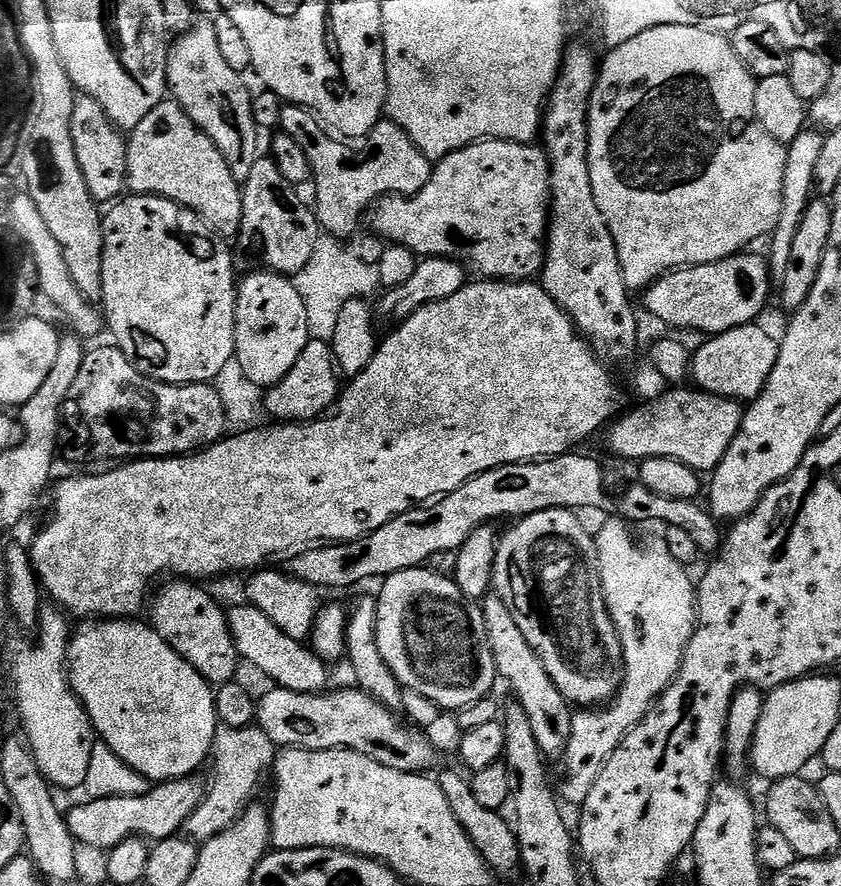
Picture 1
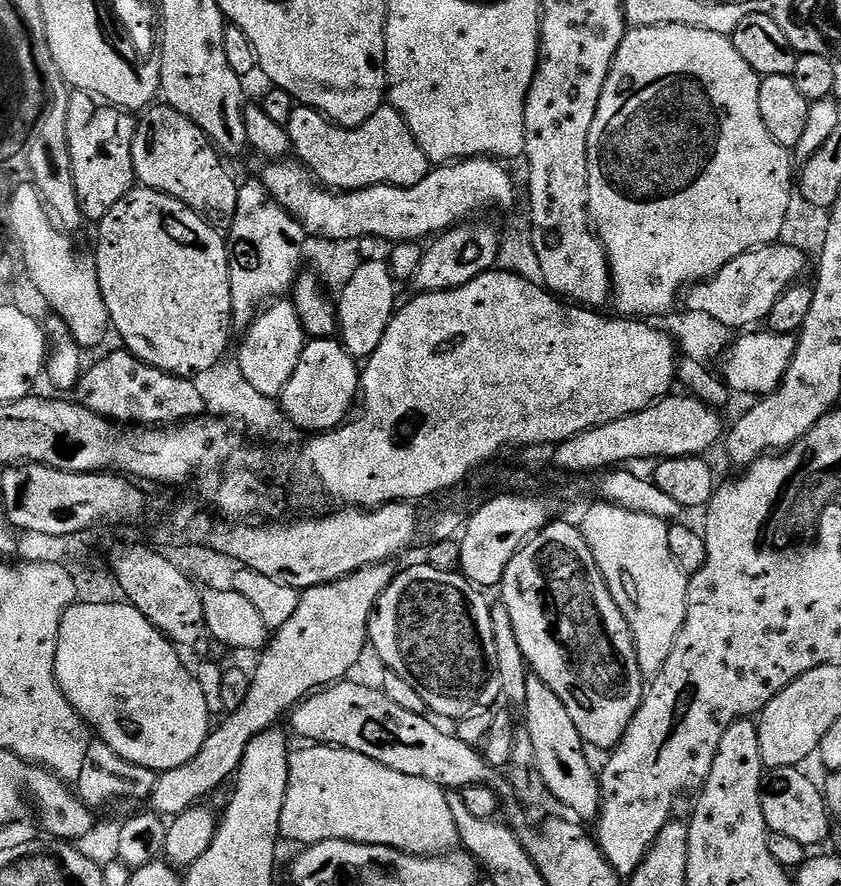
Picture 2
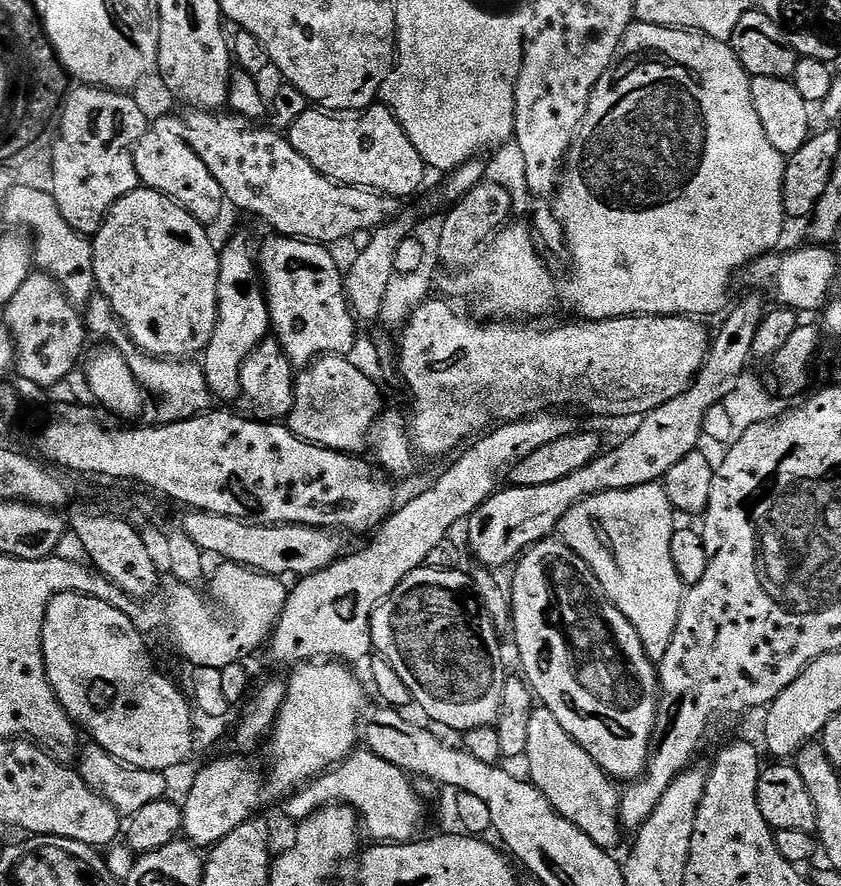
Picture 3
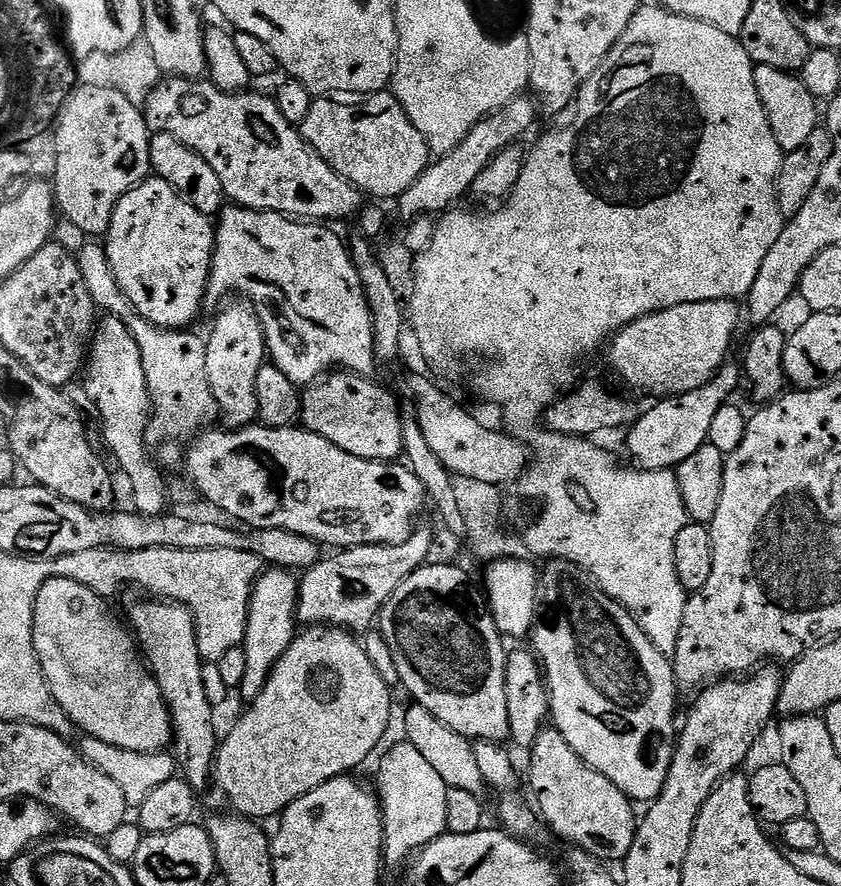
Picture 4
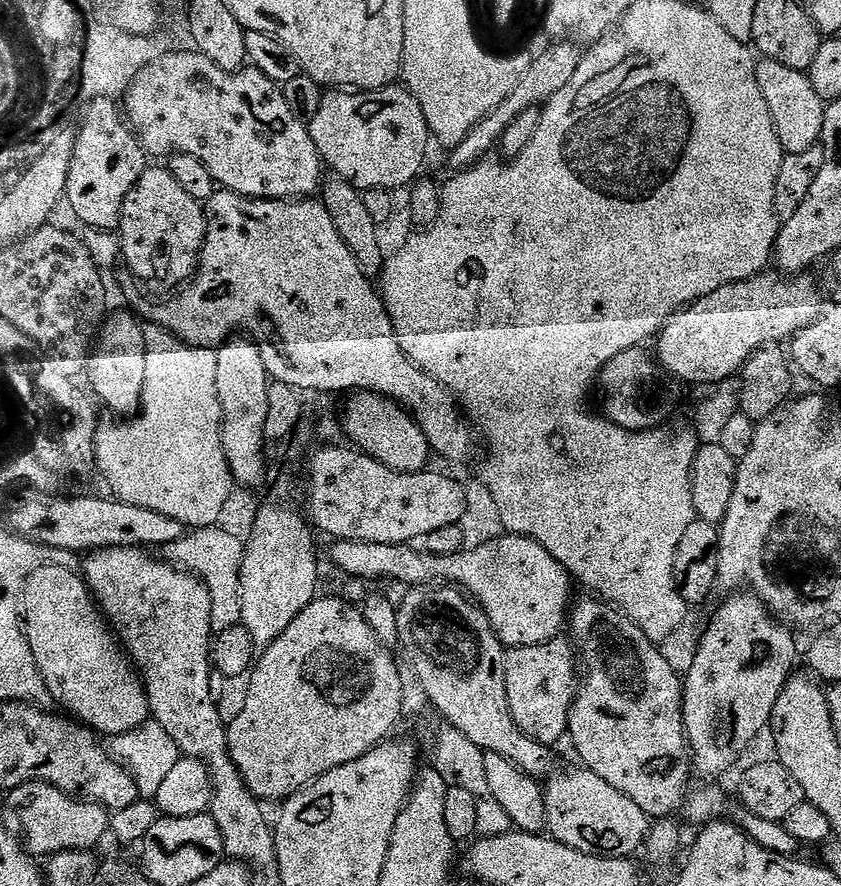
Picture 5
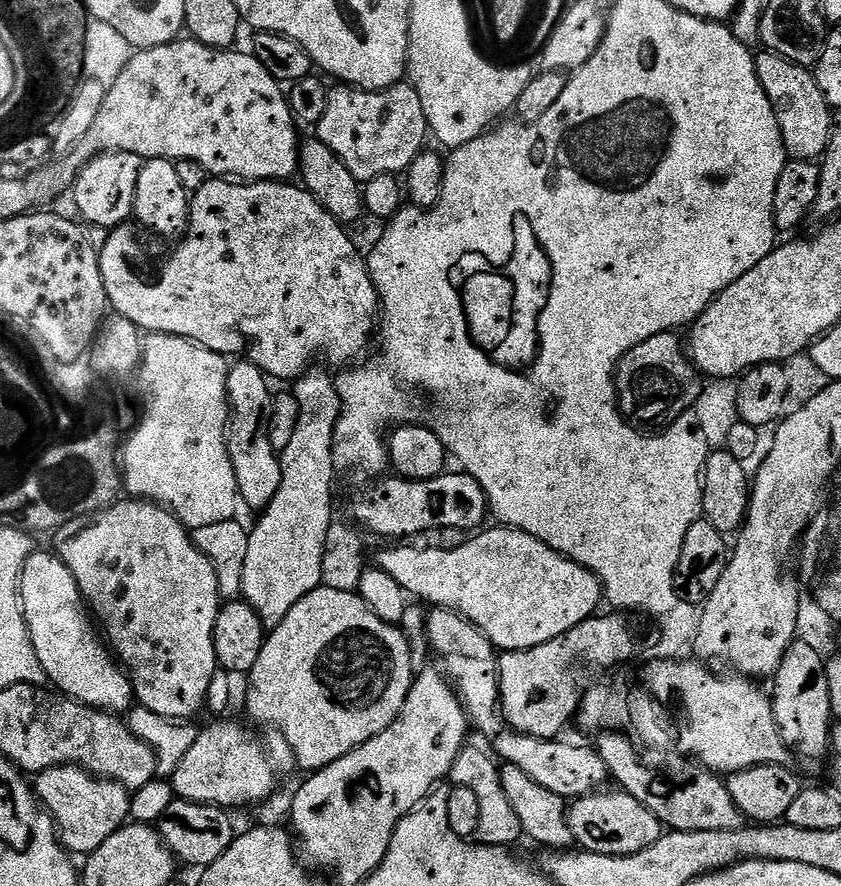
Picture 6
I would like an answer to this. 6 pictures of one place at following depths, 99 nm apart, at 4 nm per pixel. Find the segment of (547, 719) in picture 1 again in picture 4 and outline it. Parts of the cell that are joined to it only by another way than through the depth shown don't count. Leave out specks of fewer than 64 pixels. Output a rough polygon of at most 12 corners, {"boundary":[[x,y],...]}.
{"boundary":[[545,727],[528,780],[548,828],[623,861],[633,801]]}

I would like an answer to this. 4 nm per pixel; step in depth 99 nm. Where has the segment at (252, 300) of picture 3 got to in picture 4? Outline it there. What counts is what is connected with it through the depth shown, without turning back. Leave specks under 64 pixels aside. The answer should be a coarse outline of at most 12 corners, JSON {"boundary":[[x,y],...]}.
{"boundary":[[247,302],[206,336],[206,378],[223,427],[257,423],[264,327]]}

